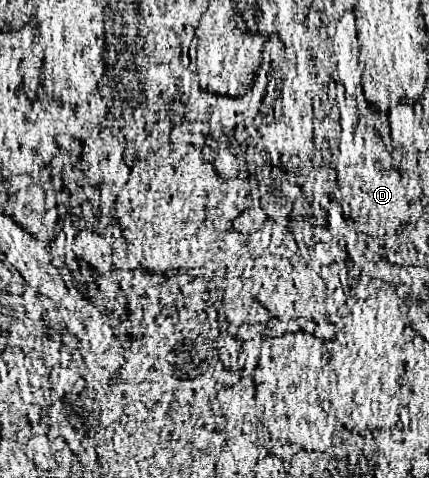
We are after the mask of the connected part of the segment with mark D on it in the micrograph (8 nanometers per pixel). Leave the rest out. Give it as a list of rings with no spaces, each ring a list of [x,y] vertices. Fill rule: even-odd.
[[[344,130],[340,140],[340,152],[336,160],[338,192],[336,198],[342,204],[344,214],[356,224],[356,228],[374,238],[394,234],[400,226],[408,224],[412,210],[404,196],[404,184],[390,166],[390,156],[382,150],[378,136],[362,130]]]

